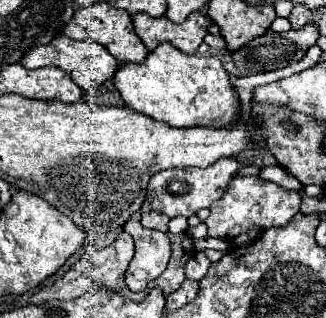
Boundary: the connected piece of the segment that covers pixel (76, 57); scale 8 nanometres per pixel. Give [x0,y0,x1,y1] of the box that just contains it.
[21,36,117,90]

